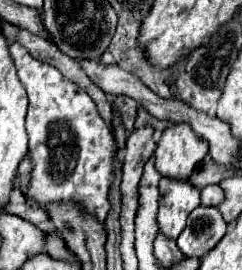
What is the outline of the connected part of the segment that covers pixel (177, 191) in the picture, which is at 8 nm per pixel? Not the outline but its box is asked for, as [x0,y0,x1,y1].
[158,180,200,240]

